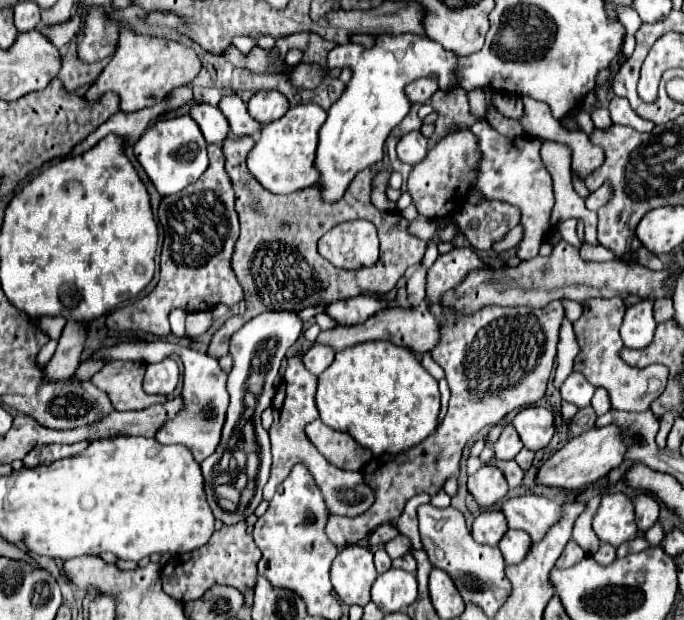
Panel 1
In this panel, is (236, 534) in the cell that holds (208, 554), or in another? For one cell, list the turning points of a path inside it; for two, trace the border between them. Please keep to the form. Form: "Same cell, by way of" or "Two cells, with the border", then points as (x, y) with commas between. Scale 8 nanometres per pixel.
Same cell, by way of (222, 542)

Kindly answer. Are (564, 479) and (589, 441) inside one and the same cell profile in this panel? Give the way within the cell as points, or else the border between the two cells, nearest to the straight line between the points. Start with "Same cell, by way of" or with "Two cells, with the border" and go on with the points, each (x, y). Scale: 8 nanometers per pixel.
Same cell, by way of (580, 462)

